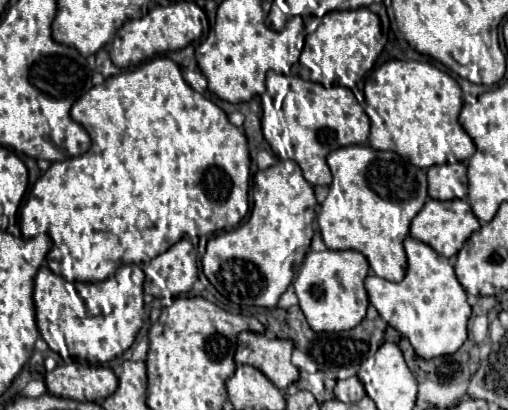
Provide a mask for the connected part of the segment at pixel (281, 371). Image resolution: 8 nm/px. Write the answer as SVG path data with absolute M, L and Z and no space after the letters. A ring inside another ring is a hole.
M240 332L240 336L236 336L234 362L258 368L270 382L284 390L300 376L298 368L290 362L292 350L292 340L272 340L256 332Z

